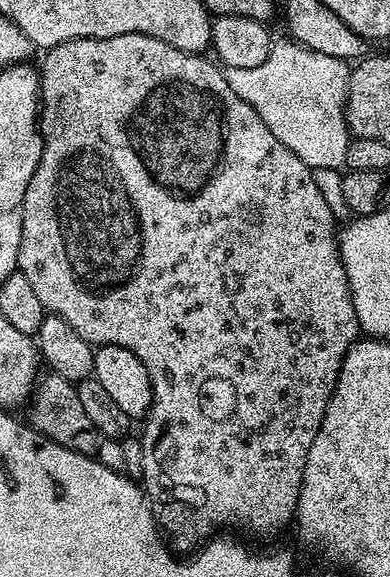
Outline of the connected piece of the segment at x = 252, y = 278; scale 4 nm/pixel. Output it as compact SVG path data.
M123 34L123 35L122 35L122 36L110 36L110 37L109 37L109 38L79 38L79 39L78 39L78 40L70 40L70 41L69 41L69 42L63 42L63 43L62 43L62 44L58 44L58 45L57 45L57 46L49 46L49 47L47 47L47 50L46 50L46 53L45 53L45 54L48 54L48 55L46 55L46 56L45 56L45 58L44 58L44 63L42 63L42 64L41 64L41 63L39 63L39 66L38 66L38 73L39 73L39 75L40 75L40 97L39 97L39 99L38 99L38 101L39 101L39 103L40 103L40 105L41 105L41 107L42 107L42 109L41 109L41 111L40 111L40 113L39 113L39 115L38 115L38 121L39 121L39 123L40 123L40 134L41 134L41 136L42 136L42 137L44 137L44 147L43 147L43 148L42 148L42 156L41 156L41 157L40 157L40 159L39 159L39 160L38 160L38 168L34 168L34 176L30 176L30 180L29 180L29 181L28 181L28 187L27 187L27 188L26 188L26 196L25 196L25 197L24 197L24 203L23 203L23 204L22 204L22 240L21 240L21 241L20 241L20 247L19 247L19 248L18 248L18 256L17 256L17 257L16 257L16 264L17 264L17 267L18 267L18 273L19 273L19 274L21 274L21 275L22 275L22 276L26 276L26 280L27 280L27 282L29 282L29 284L31 284L31 285L32 285L32 286L33 286L33 288L34 288L34 293L36 293L36 294L37 294L37 296L38 296L38 300L42 300L42 304L43 304L43 305L44 305L44 309L45 309L45 311L47 311L47 313L50 313L50 314L57 314L57 315L58 315L58 316L62 316L62 320L66 320L66 324L70 324L70 328L74 328L74 332L78 332L78 336L82 336L82 340L86 340L86 341L87 341L87 342L91 342L91 343L93 343L93 344L95 344L95 345L96 345L96 346L121 346L121 347L122 347L122 348L126 348L126 349L127 349L127 350L132 350L132 351L133 351L133 352L134 352L134 356L138 356L138 360L142 360L142 364L143 364L143 365L144 365L144 367L145 367L145 368L146 368L146 372L147 372L147 373L148 373L148 375L149 375L149 376L150 376L150 380L151 380L151 381L152 381L152 408L151 408L151 410L149 410L149 411L148 411L148 416L147 416L147 418L145 418L145 419L143 419L143 422L142 422L142 426L144 426L144 435L142 435L142 436L141 436L141 438L140 438L140 466L141 466L141 468L142 468L142 469L144 469L144 482L143 482L143 481L142 481L142 489L143 489L143 491L144 491L144 497L145 497L145 498L147 498L147 500L148 500L148 507L149 507L149 508L151 508L151 509L152 509L152 518L153 518L153 519L154 519L154 521L156 521L156 529L157 529L157 530L159 530L159 531L160 531L160 536L161 536L161 538L163 538L163 539L164 539L164 541L165 541L165 543L166 543L166 545L167 545L167 547L168 547L168 549L169 549L169 550L171 550L171 551L173 551L173 552L175 552L175 553L176 553L176 554L177 554L177 555L180 555L180 556L184 556L184 555L187 555L187 554L188 554L188 553L189 553L189 552L192 552L192 551L195 551L195 550L196 550L196 549L197 549L197 548L199 548L199 547L201 547L201 546L203 546L203 545L204 545L204 543L205 543L205 542L207 542L207 541L209 541L209 539L211 539L211 538L212 538L212 537L213 537L213 536L216 536L216 535L219 535L219 534L220 534L220 533L221 533L221 531L223 531L223 530L220 530L220 529L222 529L222 528L223 528L223 526L241 526L241 528L242 528L242 529L244 529L244 530L249 530L249 532L250 532L250 533L252 533L252 534L276 534L276 533L278 533L278 532L279 532L279 530L284 530L284 529L286 529L286 528L287 528L287 526L290 526L290 523L291 523L291 522L292 522L292 521L293 521L293 519L295 519L295 516L296 516L296 505L297 505L297 504L298 504L298 496L299 496L299 495L300 495L300 489L301 489L301 488L302 488L302 480L303 480L303 479L304 479L304 469L305 469L305 468L306 468L306 460L307 460L307 459L308 459L308 453L309 453L309 452L310 452L310 444L314 444L314 436L318 436L318 428L319 428L319 427L320 427L320 425L321 425L321 424L322 424L322 420L323 420L323 419L324 419L324 417L325 417L325 416L326 416L326 408L327 408L327 407L328 407L328 405L329 405L329 404L330 404L330 400L331 400L331 399L332 399L332 396L333 396L333 394L335 394L335 393L336 393L336 381L337 381L337 380L338 380L338 376L339 376L339 375L340 375L340 369L341 369L341 368L342 368L342 364L343 364L343 363L344 363L344 357L345 357L345 356L346 356L346 352L347 352L347 351L348 351L348 349L350 349L350 348L351 348L351 347L352 347L352 344L353 344L353 342L355 342L355 341L357 341L357 338L358 338L358 335L359 335L359 334L360 334L360 333L361 333L361 329L360 329L360 325L359 325L359 324L358 324L358 316L357 316L357 315L356 315L356 313L355 313L355 312L354 312L354 300L353 300L353 299L352 299L352 297L351 297L351 296L350 296L350 284L349 284L349 283L348 283L348 281L347 281L347 280L346 280L346 268L345 268L345 267L344 267L344 265L343 265L343 264L342 264L342 260L341 260L341 259L340 259L340 244L339 244L339 241L338 241L338 219L337 219L337 217L336 217L336 216L335 216L335 215L333 215L333 214L332 214L332 212L331 212L331 210L330 210L330 207L329 207L329 205L328 205L328 204L326 204L326 201L325 201L325 197L323 197L323 196L322 196L322 195L321 195L321 193L320 193L320 192L318 192L318 185L317 185L317 184L316 184L316 183L315 183L315 182L314 182L314 176L313 176L313 169L312 169L312 167L311 167L311 166L307 166L307 164L306 164L306 163L305 163L305 162L303 162L303 161L302 161L302 160L298 160L298 156L294 156L294 152L290 152L290 148L286 148L286 144L282 144L282 140L278 140L278 136L274 136L274 132L270 132L270 128L266 128L266 124L262 124L262 116L258 116L258 115L257 115L257 114L256 114L256 113L255 113L255 112L254 112L254 108L250 108L250 104L246 104L246 100L242 100L242 96L238 96L238 92L234 92L234 88L230 88L230 84L226 84L226 76L225 76L225 75L224 75L224 72L223 72L223 69L221 69L221 67L220 67L220 66L219 66L219 65L217 65L217 63L216 63L216 62L215 62L215 61L212 61L212 62L213 62L213 63L212 63L212 62L207 62L207 60L206 60L206 59L207 59L207 57L204 57L204 56L201 56L201 55L199 55L199 54L187 54L187 53L186 53L186 52L182 52L182 51L181 51L181 50L179 50L179 49L178 49L178 48L170 48L170 44L166 44L166 43L165 43L165 42L163 42L163 41L162 41L162 40L158 40L158 39L157 39L157 38L155 38L155 37L154 37L154 36L146 36L146 35L145 35L145 34Z

